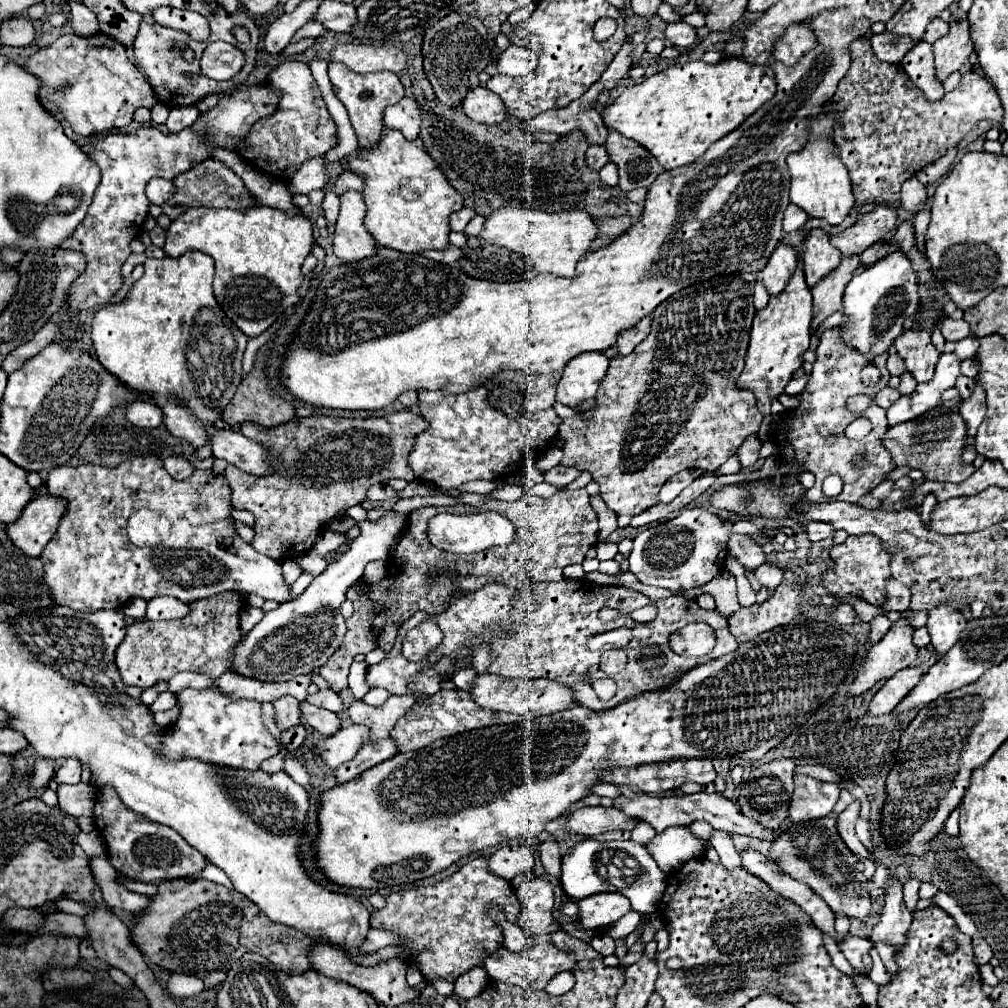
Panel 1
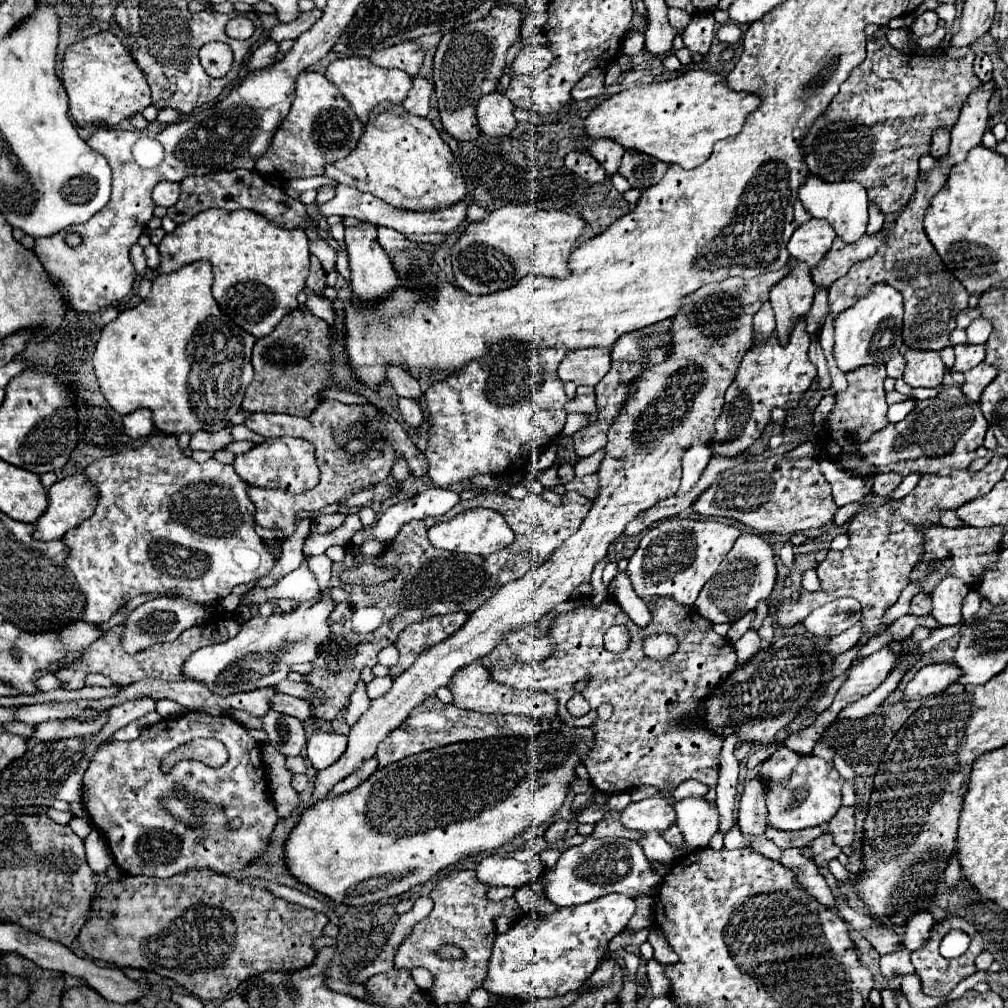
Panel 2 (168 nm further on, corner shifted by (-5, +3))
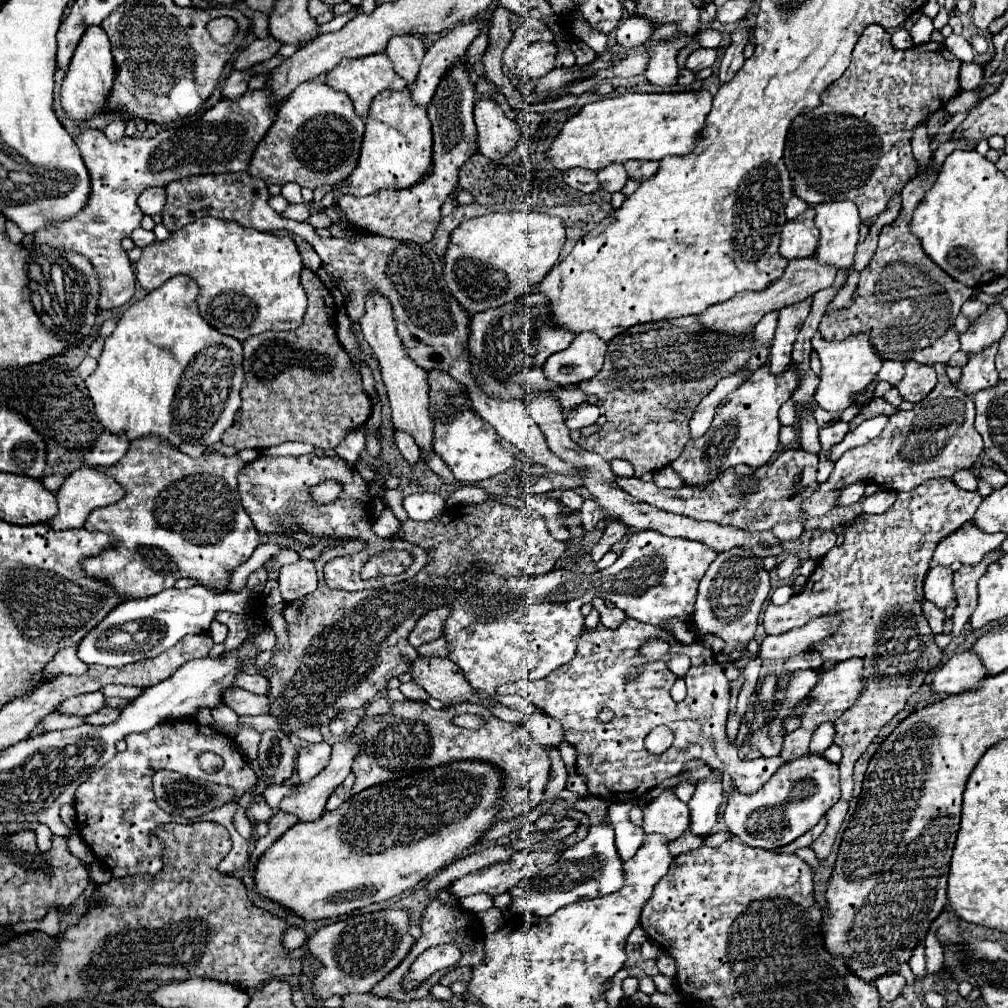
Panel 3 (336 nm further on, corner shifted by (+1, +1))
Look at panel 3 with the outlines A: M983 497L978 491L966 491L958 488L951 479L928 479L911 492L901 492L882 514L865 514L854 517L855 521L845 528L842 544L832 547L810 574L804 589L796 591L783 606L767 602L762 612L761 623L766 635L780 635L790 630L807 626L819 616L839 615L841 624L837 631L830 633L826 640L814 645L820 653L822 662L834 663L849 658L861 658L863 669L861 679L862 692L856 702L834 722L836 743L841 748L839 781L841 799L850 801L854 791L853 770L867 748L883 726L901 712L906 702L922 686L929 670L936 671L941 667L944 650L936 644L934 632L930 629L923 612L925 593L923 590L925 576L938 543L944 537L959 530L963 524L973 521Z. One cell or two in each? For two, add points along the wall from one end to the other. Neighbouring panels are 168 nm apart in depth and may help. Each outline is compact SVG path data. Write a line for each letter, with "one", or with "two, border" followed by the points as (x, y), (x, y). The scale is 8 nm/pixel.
A: one

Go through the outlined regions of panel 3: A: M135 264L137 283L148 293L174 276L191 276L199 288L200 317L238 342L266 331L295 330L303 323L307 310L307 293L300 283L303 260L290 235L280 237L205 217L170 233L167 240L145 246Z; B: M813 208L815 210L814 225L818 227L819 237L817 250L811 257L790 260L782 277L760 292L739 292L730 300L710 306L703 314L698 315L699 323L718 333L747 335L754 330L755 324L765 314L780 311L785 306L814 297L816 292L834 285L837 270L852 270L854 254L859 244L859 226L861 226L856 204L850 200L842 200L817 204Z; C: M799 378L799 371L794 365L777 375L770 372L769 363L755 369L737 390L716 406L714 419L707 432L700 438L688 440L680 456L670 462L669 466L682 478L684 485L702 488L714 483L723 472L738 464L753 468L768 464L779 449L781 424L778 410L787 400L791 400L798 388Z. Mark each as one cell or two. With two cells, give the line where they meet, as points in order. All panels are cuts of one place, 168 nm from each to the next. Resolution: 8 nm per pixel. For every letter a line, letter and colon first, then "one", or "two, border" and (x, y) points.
A: one
B: two, border (811, 257), (814, 257), (820, 263), (831, 265), (837, 269)
C: one

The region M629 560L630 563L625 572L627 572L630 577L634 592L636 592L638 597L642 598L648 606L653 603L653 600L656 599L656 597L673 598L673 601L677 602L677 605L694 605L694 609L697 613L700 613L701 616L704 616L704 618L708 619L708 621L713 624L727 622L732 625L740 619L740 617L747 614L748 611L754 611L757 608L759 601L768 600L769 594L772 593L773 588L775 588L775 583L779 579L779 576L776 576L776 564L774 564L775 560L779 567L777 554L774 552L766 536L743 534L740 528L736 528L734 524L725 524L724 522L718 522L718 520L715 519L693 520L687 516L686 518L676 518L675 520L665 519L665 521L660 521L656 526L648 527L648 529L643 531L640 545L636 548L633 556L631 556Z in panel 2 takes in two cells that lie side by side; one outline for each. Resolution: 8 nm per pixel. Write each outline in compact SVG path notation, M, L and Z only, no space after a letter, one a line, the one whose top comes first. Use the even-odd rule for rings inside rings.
M676 518L660 521L656 526L643 531L640 545L629 558L626 571L630 577L634 592L647 605L651 605L656 597L669 597L677 605L696 603L702 587L710 578L715 577L732 545L743 532L734 524L725 524L715 519L693 520Z
M740 535L721 562L715 577L710 578L702 587L694 609L713 624L727 622L732 625L748 611L754 611L759 601L768 600L769 594L772 593L775 583L779 579L779 576L776 576L774 560L779 567L777 554L766 536Z

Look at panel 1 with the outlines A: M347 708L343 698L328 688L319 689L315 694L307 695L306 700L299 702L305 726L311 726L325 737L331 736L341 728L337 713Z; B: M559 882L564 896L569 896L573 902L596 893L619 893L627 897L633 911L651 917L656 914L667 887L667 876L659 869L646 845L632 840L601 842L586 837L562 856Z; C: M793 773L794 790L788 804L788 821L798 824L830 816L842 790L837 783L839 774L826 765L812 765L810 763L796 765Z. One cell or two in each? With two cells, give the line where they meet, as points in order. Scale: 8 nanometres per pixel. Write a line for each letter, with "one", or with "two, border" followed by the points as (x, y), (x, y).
A: two, border (306, 700), (316, 706), (331, 710), (336, 714)
B: one
C: two, border (794, 775), (806, 774), (818, 780), (836, 783)

